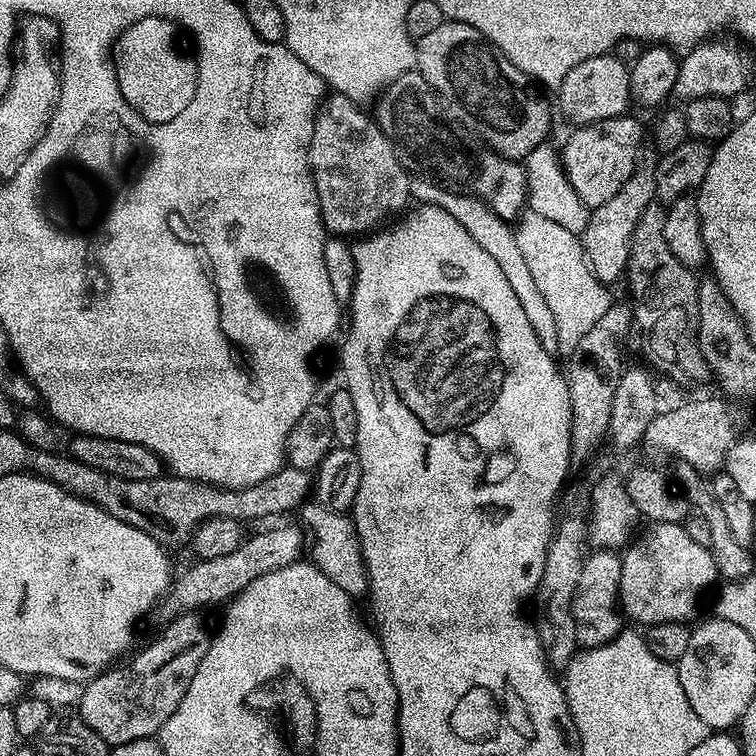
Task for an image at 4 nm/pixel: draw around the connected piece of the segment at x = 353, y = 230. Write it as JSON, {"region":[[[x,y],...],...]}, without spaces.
{"region":[[[339,94],[329,95],[316,113],[314,134],[308,147],[308,163],[320,199],[320,216],[324,219],[325,229],[333,237],[360,238],[383,229],[389,222],[395,221],[413,199],[413,177],[408,176],[409,169],[398,155],[397,145],[388,139],[375,119],[360,108],[363,107],[357,106],[350,98]]]}

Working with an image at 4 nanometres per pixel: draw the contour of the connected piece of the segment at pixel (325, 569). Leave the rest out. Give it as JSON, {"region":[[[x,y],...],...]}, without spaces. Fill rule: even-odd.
{"region":[[[315,502],[305,503],[299,509],[298,515],[300,515],[299,523],[306,529],[311,540],[311,563],[315,564],[318,570],[322,570],[322,574],[330,577],[334,586],[342,589],[347,596],[359,598],[361,595],[363,597],[368,591],[368,571],[362,556],[356,523],[352,521],[351,515],[323,508]]]}

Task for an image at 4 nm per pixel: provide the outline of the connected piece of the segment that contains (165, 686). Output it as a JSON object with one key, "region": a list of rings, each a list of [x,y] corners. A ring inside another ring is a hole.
{"region":[[[187,612],[185,616],[179,616],[165,627],[168,629],[153,644],[146,645],[129,662],[128,668],[113,666],[83,685],[84,693],[80,696],[78,711],[86,726],[90,726],[90,730],[94,730],[98,738],[105,740],[109,746],[115,746],[129,744],[135,740],[147,740],[159,733],[166,718],[170,718],[170,714],[178,710],[178,702],[186,698],[186,690],[190,690],[190,682],[194,682],[194,674],[200,672],[202,658],[206,658],[213,647],[213,629],[208,629],[208,624],[202,617],[200,612]]]}

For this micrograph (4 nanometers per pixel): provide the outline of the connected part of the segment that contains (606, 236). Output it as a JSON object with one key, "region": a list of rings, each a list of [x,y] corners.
{"region":[[[641,155],[636,161],[631,178],[622,186],[622,190],[618,190],[618,194],[614,194],[610,202],[602,202],[602,206],[587,213],[588,221],[584,224],[584,232],[582,231],[585,258],[593,275],[605,286],[612,286],[619,276],[621,279],[627,273],[634,230],[644,211],[657,199],[656,161],[655,155]]]}

